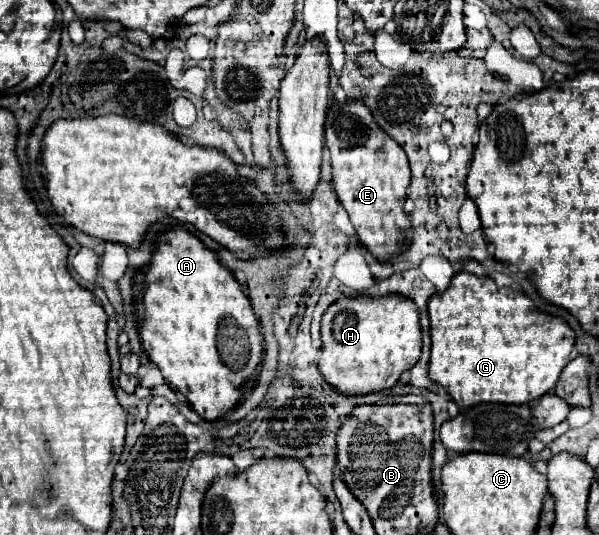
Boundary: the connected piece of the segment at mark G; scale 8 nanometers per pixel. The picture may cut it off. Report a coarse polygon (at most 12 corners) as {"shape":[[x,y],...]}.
{"shape":[[490,276],[430,298],[428,374],[460,410],[548,394],[576,338]]}

